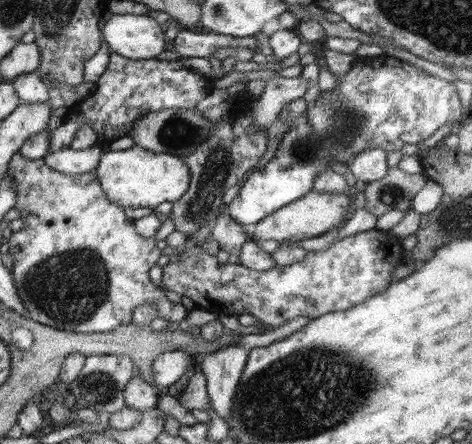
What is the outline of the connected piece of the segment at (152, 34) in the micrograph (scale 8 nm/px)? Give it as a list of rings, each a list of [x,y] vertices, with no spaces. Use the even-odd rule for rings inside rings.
[[[112,14],[102,34],[110,52],[130,59],[156,58],[166,44],[162,26],[148,15]]]

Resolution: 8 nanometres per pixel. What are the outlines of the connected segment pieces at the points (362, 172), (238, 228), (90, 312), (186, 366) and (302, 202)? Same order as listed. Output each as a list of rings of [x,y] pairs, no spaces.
[[[371,146],[350,160],[348,168],[357,180],[362,182],[371,183],[380,180],[389,169],[387,154],[385,150]]]
[[[228,212],[220,214],[215,220],[210,238],[213,238],[222,250],[230,254],[229,262],[239,263],[241,246],[248,240],[243,225],[238,224]]]
[[[20,151],[9,162],[7,175],[15,188],[14,210],[20,212],[24,228],[13,232],[8,240],[14,265],[13,281],[28,316],[43,325],[56,330],[77,333],[110,333],[122,325],[129,325],[133,312],[138,306],[153,302],[157,316],[169,325],[180,324],[186,317],[186,307],[170,302],[165,289],[154,284],[148,270],[158,262],[160,250],[154,237],[146,238],[137,234],[136,222],[128,219],[124,209],[109,201],[95,171],[70,176],[52,170],[41,158],[30,160]]]
[[[186,351],[160,353],[152,365],[153,377],[161,392],[176,382],[180,376],[192,372],[191,354]]]
[[[311,190],[298,201],[291,202],[290,205],[278,209],[276,213],[269,214],[264,220],[257,222],[254,233],[254,240],[259,243],[264,240],[276,240],[276,242],[302,241],[315,236],[323,235],[330,228],[336,228],[348,212],[348,204],[350,198],[344,196],[344,192],[340,194],[330,194],[329,192],[318,192]]]

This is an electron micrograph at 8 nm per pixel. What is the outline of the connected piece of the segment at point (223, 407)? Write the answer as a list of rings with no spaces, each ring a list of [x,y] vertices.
[[[232,345],[210,352],[202,362],[209,401],[224,420],[233,410],[233,400],[238,395],[238,383],[248,355],[248,349]]]

